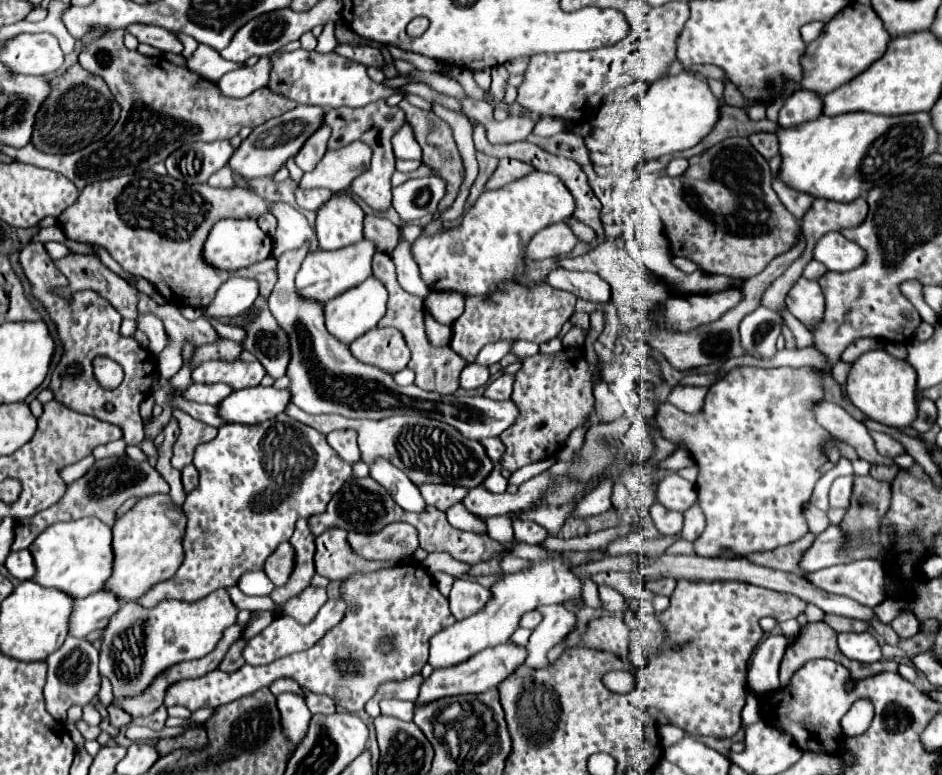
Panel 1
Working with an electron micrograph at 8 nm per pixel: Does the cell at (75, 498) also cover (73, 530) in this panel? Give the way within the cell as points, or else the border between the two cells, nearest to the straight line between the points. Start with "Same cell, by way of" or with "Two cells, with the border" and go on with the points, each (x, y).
Two cells, with the border (28, 549), (34, 542), (34, 539), (48, 527), (54, 525), (54, 523), (75, 521), (84, 517), (97, 517), (102, 523), (111, 528)

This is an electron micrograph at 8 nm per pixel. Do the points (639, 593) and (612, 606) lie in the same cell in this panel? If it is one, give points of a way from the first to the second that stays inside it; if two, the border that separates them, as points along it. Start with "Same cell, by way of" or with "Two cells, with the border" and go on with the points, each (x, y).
Two cells, with the border (598, 587), (610, 586), (612, 589), (615, 589), (618, 593), (620, 593), (620, 595), (623, 595), (625, 598)

